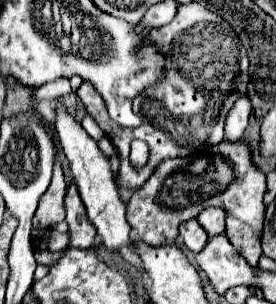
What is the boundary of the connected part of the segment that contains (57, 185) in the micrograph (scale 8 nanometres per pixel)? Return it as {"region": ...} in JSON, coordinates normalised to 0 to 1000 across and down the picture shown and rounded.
{"region":[[[203,510],[196,530],[196,582],[174,615],[174,628],[145,648],[145,674],[130,694],[138,714],[138,747],[116,747],[116,793],[145,753],[188,753],[203,734],[232,727],[232,641],[239,641],[239,595],[225,569],[217,523]]]}

